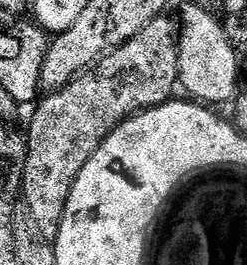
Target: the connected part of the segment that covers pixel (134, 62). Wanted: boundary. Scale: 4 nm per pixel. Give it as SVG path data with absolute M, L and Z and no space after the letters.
M168 16L153 19L137 36L133 36L125 44L108 50L94 66L76 74L75 79L65 84L60 90L50 91L46 96L38 99L34 107L35 115L31 118L31 127L25 130L27 139L27 155L23 169L23 188L21 191L25 209L30 214L39 234L45 239L54 240L61 228L62 217L65 216L66 202L69 200L70 190L81 176L81 168L89 164L93 152L101 148L101 144L122 122L139 114L142 110L152 110L162 102L168 101L171 94L180 85L179 80L179 36L181 26Z

